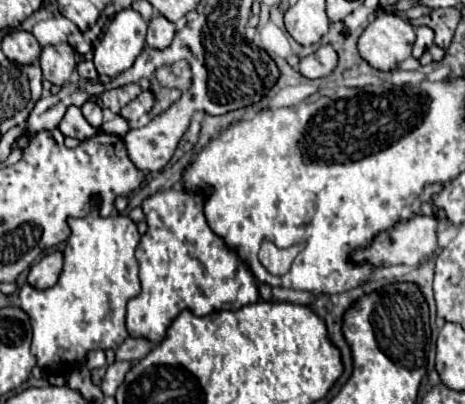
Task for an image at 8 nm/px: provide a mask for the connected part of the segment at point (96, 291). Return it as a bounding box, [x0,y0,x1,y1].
[19,211,141,371]

